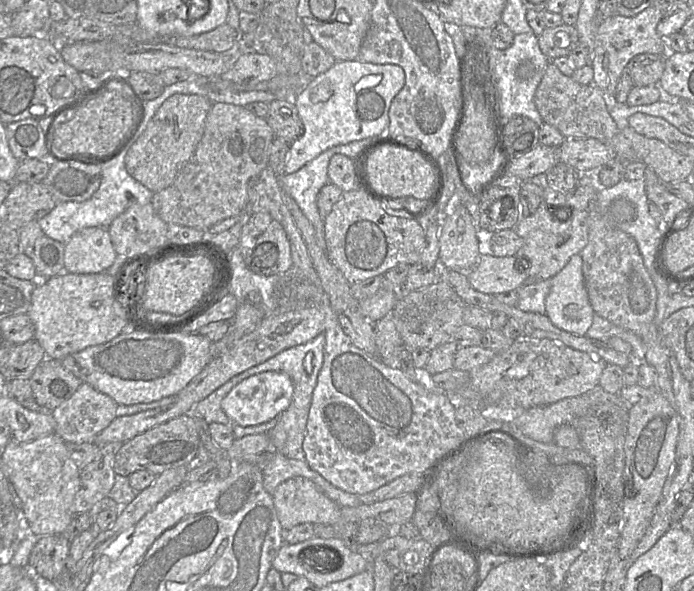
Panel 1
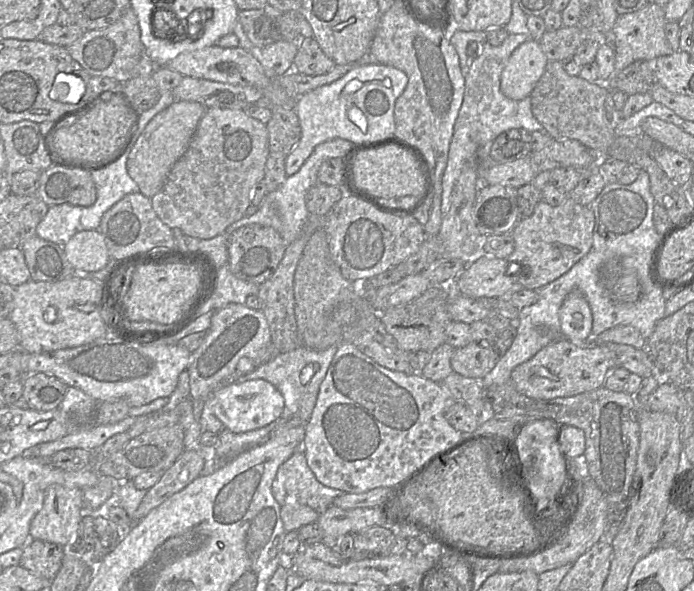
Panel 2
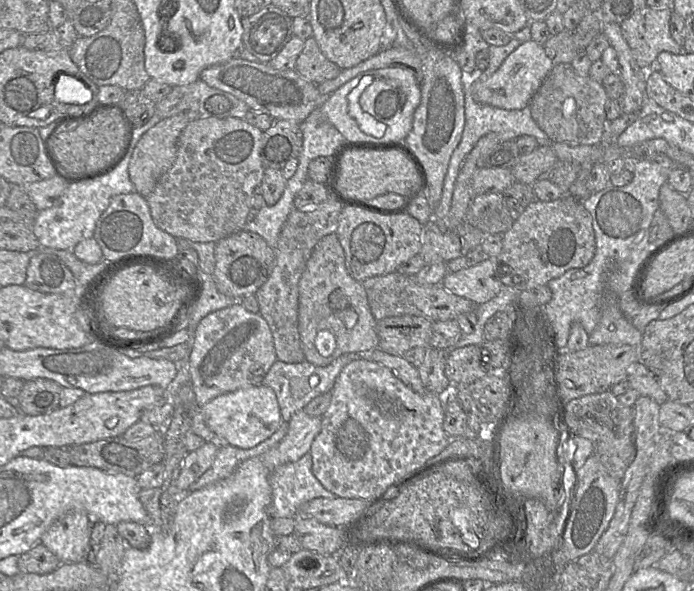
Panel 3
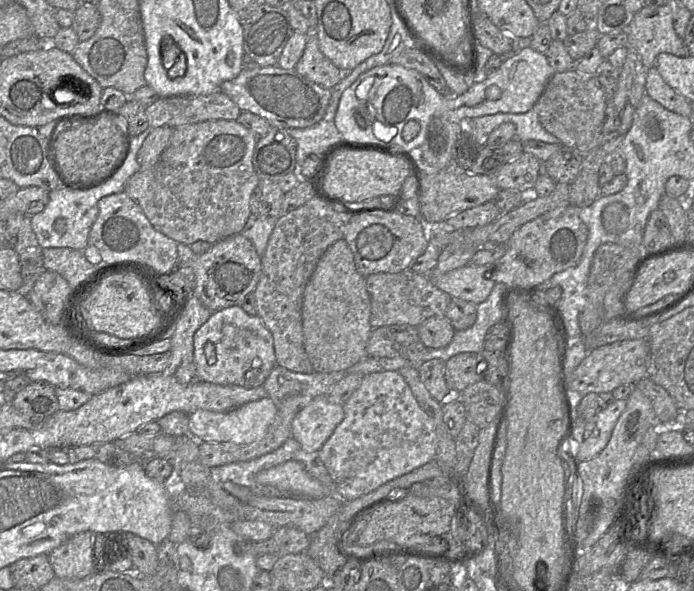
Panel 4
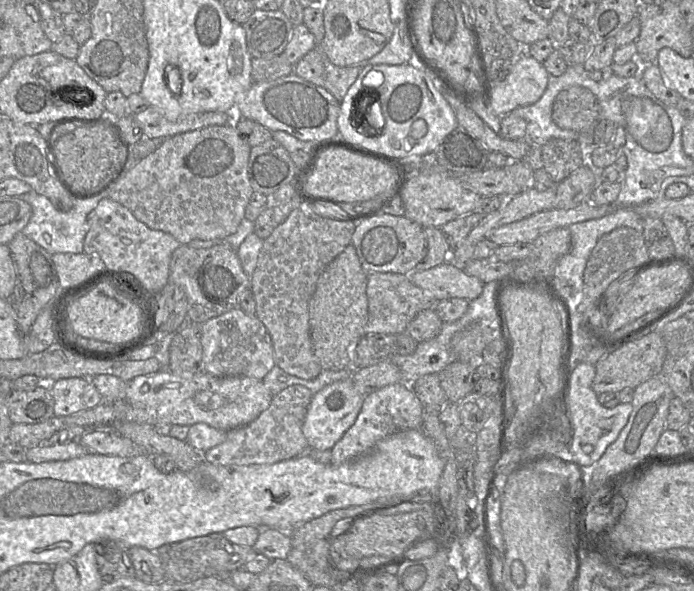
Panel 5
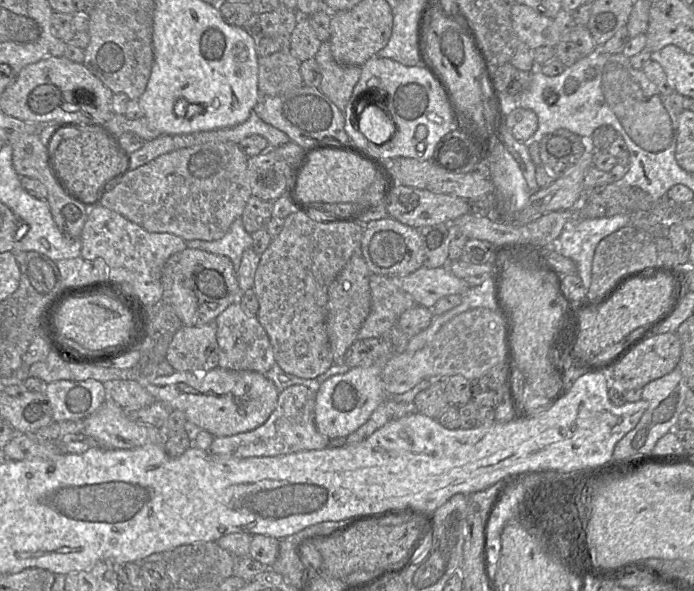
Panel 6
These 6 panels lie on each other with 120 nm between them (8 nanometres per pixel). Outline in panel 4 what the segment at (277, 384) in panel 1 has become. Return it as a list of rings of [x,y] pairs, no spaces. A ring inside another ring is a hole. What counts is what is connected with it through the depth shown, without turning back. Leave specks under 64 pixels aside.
[[[267,396],[227,412],[197,410],[189,415],[190,437],[199,442],[250,444],[264,438],[275,419],[277,409],[277,405]]]

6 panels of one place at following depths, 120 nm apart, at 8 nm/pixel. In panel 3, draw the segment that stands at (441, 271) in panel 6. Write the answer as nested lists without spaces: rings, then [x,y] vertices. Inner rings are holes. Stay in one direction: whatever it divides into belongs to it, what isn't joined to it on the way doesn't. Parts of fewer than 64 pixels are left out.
[[[489,257],[475,266],[448,273],[441,285],[446,291],[479,306],[493,299],[503,289],[504,285],[498,279],[499,266],[497,257]]]

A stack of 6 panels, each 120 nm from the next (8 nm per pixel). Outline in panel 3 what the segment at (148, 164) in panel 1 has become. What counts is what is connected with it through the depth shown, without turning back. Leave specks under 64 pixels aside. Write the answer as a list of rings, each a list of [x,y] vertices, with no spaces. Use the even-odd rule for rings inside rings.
[[[184,115],[164,118],[144,133],[137,142],[129,162],[128,174],[135,192],[145,199],[153,191],[160,177],[173,165],[176,158],[178,137],[189,122]]]

